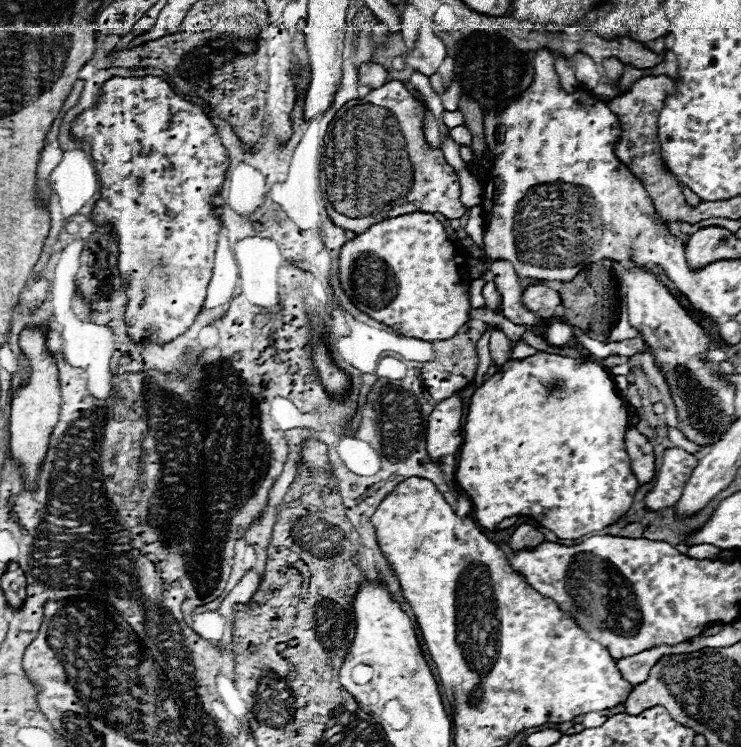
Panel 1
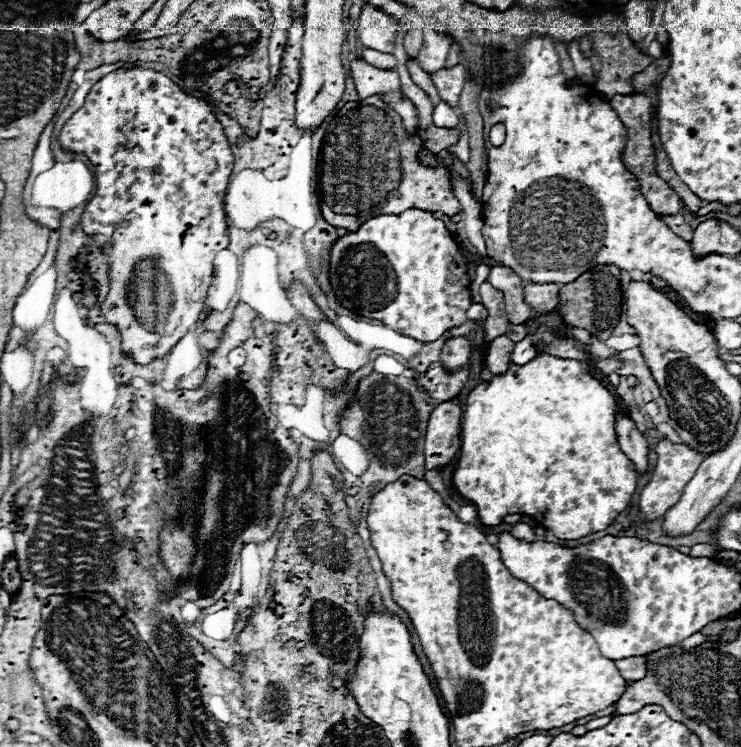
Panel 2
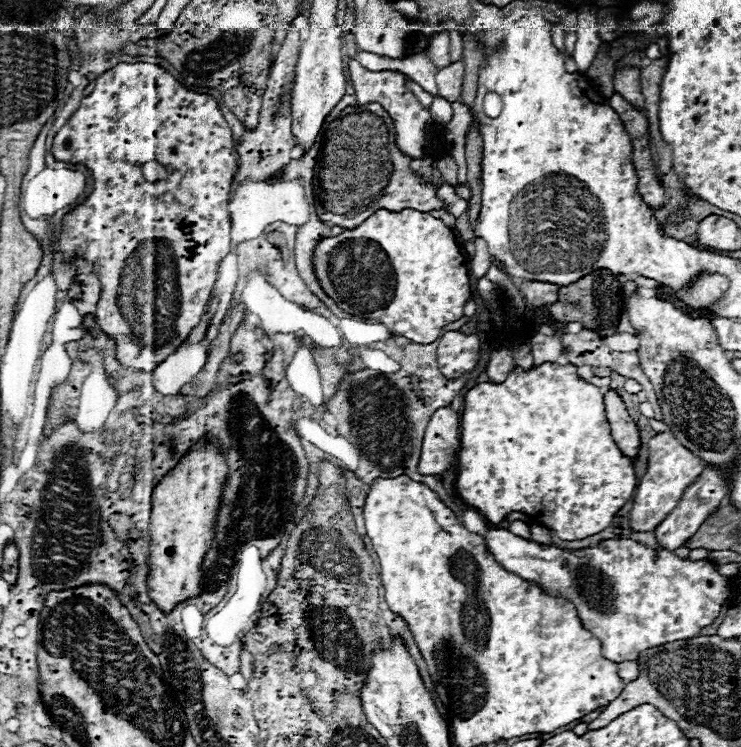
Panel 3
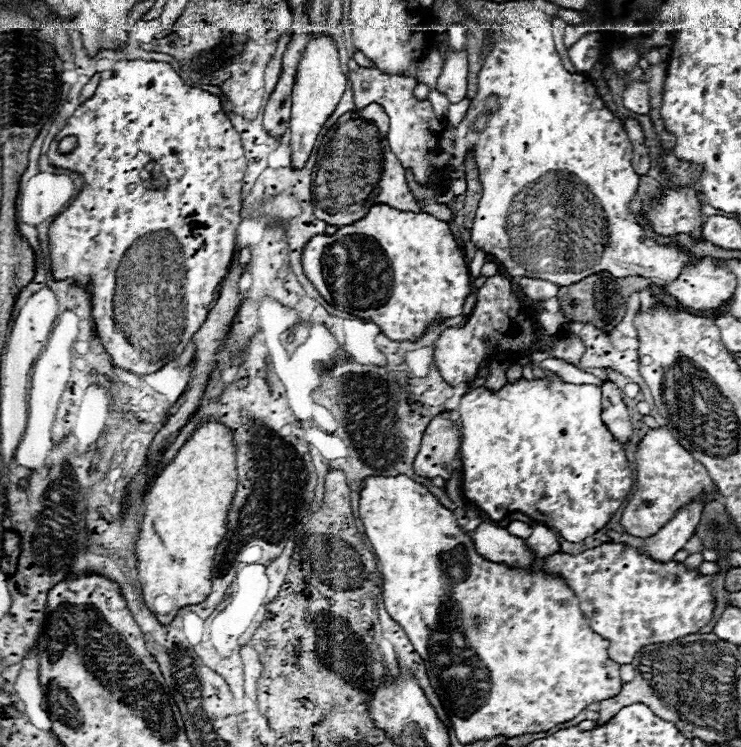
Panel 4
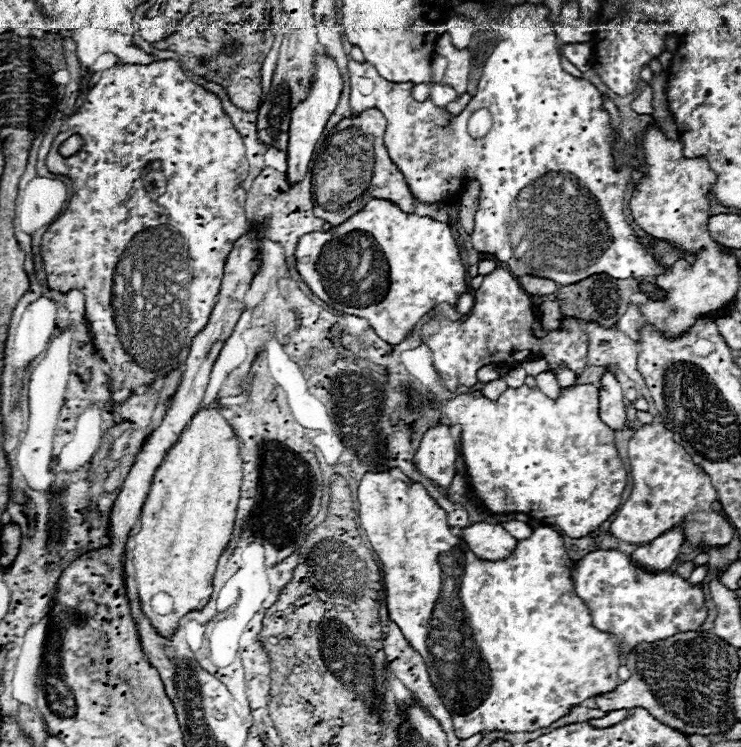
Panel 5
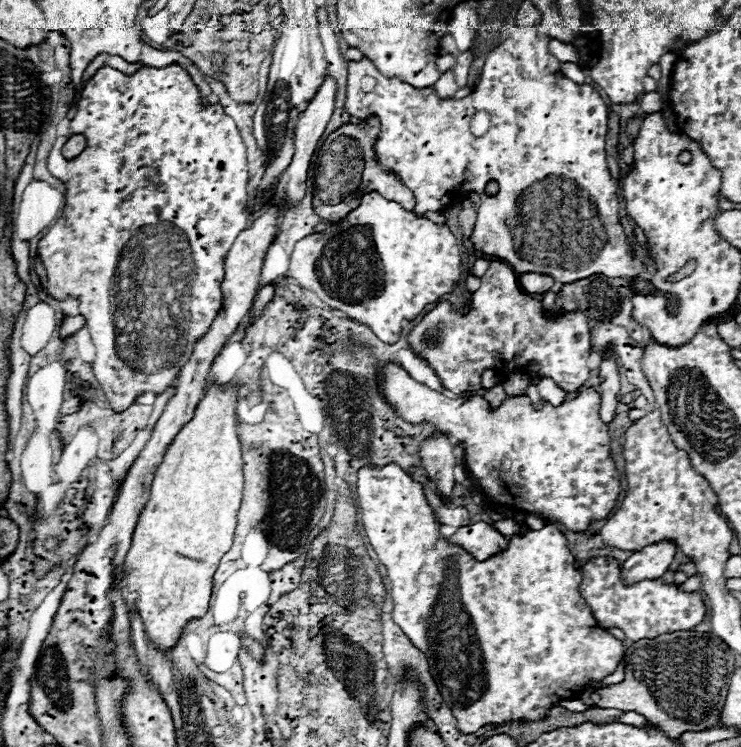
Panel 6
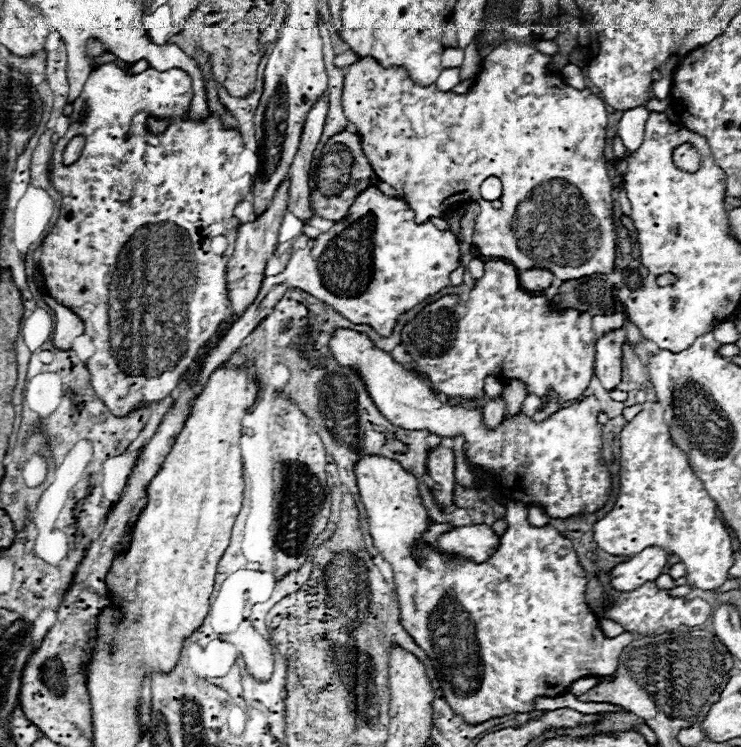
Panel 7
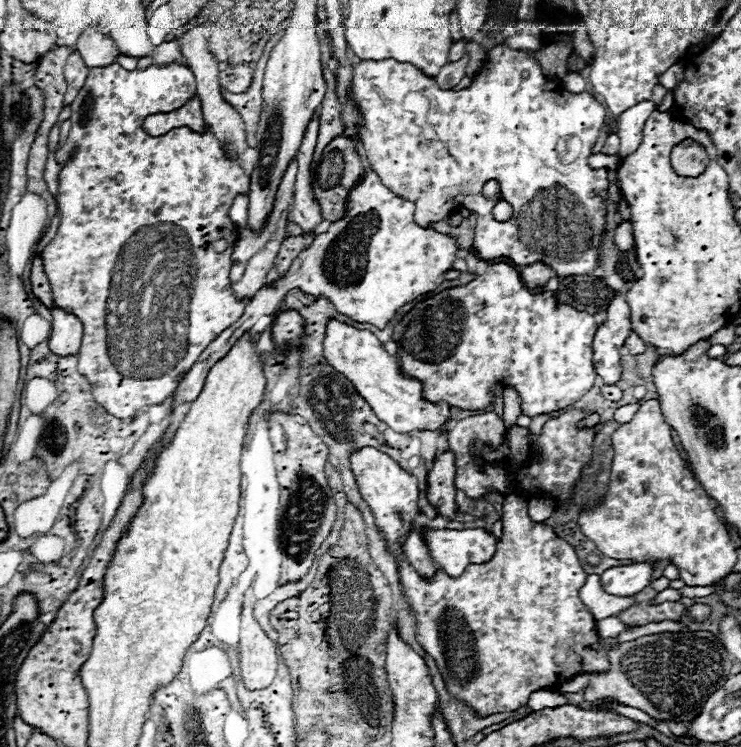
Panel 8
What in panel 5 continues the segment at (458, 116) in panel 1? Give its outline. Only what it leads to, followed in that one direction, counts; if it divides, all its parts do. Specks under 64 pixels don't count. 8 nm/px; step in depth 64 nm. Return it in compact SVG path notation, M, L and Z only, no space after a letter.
M432 84L432 90L430 90L430 98L438 104L438 106L446 106L448 102L452 102L456 98L456 90L448 84Z

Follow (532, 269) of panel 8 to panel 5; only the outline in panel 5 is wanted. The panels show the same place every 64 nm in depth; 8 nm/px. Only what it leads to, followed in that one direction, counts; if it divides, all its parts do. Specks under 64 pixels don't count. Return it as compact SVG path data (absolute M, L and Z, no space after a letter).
M522 276L518 278L520 286L524 288L524 292L528 294L536 294L536 296L548 296L556 292L556 284L548 278L538 278L538 276Z

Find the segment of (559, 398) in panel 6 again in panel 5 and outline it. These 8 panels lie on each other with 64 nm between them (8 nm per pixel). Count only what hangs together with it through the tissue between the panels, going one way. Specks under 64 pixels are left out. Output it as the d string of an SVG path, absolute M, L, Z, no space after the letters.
M540 373L536 377L536 386L549 398L555 400L560 395L560 386L552 373Z

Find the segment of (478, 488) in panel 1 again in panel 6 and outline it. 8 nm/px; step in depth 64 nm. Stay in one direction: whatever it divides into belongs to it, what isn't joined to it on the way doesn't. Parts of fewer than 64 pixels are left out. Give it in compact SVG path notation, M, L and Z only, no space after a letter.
M386 364L384 370L378 374L378 392L382 394L382 398L394 408L394 412L406 420L408 424L422 424L422 422L428 422L428 424L434 424L438 432L442 434L448 434L448 436L454 436L458 438L462 444L464 444L464 464L466 468L470 470L470 474L478 480L478 484L482 486L484 494L492 500L492 502L498 502L498 504L506 504L506 506L512 506L512 508L518 508L518 510L524 510L524 512L530 512L530 514L538 514L542 516L544 520L548 522L562 522L566 528L570 530L584 530L592 520L600 520L604 516L608 516L618 500L618 494L620 494L620 472L616 470L612 458L610 458L610 436L608 436L608 430L606 430L606 424L600 420L598 416L598 410L600 410L600 394L594 390L594 388L584 388L582 392L574 394L572 398L566 398L558 408L552 408L550 404L546 404L542 410L532 410L530 402L528 402L528 396L520 396L520 398L506 398L504 404L496 410L496 412L490 412L488 408L488 402L480 396L470 396L470 398L456 398L456 400L450 400L446 396L442 396L440 392L434 392L430 390L428 386L420 384L418 380L414 380L406 370L402 370L398 364Z

